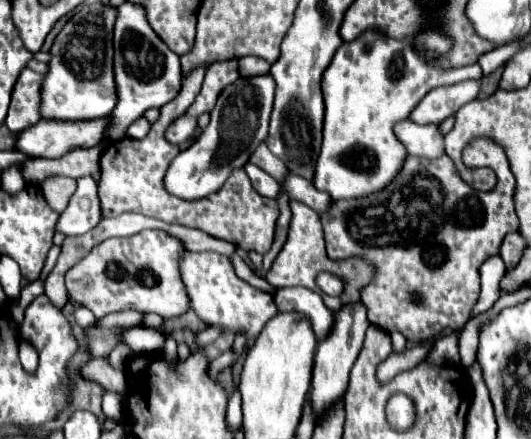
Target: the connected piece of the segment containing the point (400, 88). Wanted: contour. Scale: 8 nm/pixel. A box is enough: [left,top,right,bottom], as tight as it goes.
[314,30,483,198]

